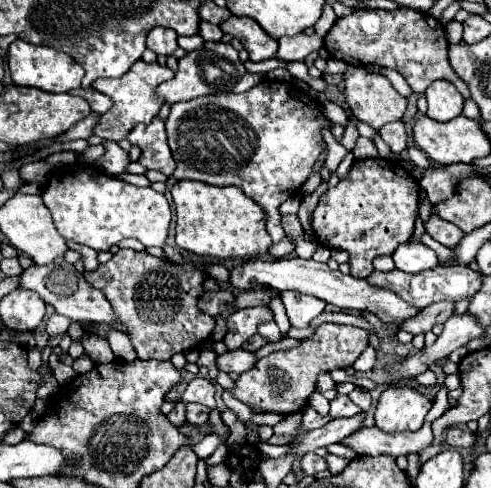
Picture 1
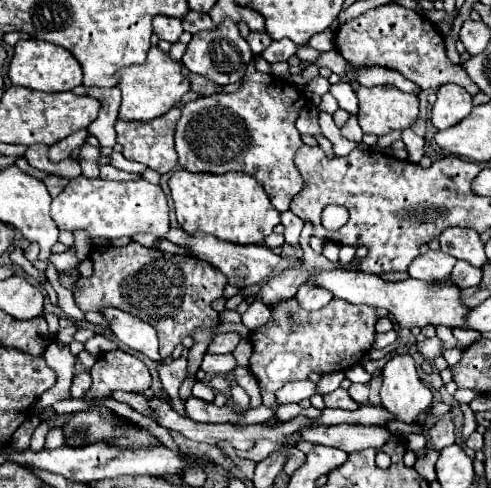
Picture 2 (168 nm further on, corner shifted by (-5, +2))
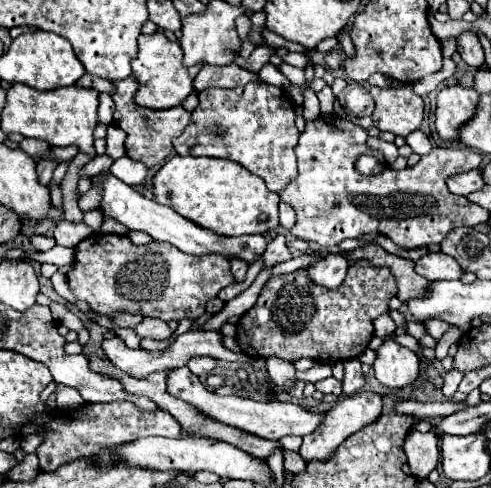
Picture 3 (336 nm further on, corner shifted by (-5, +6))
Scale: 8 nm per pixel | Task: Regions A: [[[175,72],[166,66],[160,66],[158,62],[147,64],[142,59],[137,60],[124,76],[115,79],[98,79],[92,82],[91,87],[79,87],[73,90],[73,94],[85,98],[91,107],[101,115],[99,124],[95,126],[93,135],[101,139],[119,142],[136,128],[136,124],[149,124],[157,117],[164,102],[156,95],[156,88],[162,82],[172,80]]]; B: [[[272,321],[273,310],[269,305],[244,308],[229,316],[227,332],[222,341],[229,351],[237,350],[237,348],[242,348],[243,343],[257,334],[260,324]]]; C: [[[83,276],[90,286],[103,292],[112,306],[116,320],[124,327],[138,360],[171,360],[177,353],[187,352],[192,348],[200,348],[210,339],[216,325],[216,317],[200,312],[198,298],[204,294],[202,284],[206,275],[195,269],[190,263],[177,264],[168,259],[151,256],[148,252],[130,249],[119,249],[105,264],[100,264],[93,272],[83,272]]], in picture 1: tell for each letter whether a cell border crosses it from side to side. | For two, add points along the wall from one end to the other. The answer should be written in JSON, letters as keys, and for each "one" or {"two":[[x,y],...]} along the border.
{"A":{"two":[[91,87],[105,94],[111,101],[111,106],[101,115]]},"B":"one","C":"one"}

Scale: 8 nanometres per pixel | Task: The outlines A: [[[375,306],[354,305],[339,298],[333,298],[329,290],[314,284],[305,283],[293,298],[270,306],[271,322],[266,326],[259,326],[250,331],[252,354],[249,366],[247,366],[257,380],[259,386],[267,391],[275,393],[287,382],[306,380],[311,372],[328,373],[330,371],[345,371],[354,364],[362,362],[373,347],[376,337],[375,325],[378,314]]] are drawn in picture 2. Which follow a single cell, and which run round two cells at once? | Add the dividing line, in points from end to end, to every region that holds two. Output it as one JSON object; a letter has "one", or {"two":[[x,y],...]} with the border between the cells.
{"A":{"two":[[295,297],[301,305],[309,310],[326,305],[333,298]]}}

